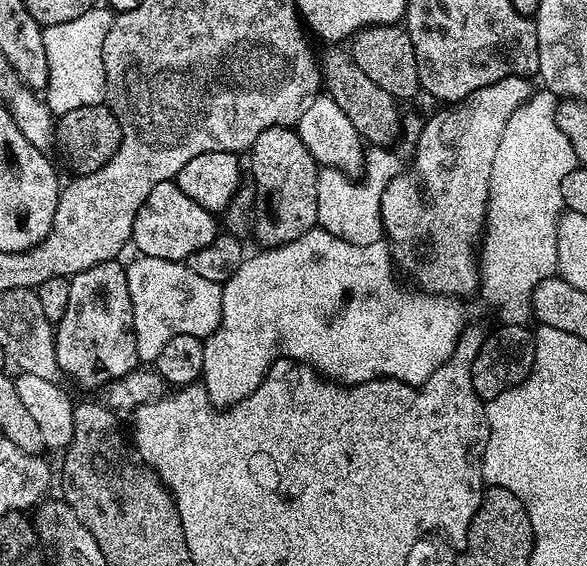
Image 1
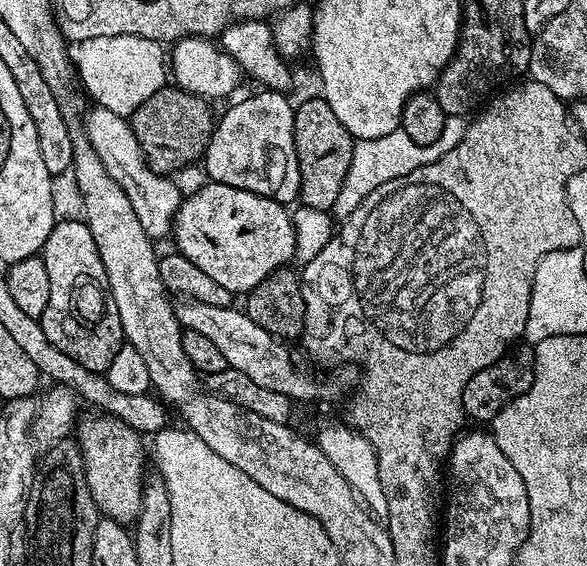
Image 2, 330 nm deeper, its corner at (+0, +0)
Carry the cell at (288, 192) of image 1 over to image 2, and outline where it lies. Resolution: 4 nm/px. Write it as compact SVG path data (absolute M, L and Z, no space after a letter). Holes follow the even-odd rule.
M322 98L304 100L294 108L294 146L298 154L298 170L300 171L299 203L306 208L332 212L334 202L338 202L338 193L342 190L342 182L346 182L346 170L350 170L352 145L354 137L348 133L346 126L338 122L334 110L330 110L328 103Z

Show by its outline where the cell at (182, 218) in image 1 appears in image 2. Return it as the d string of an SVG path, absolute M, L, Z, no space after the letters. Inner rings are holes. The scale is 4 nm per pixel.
M204 182L197 192L180 201L171 235L176 236L175 251L186 257L202 274L210 274L218 286L226 286L233 294L247 294L266 279L274 270L291 265L296 255L296 227L292 225L289 209L270 198L238 190L234 186Z

